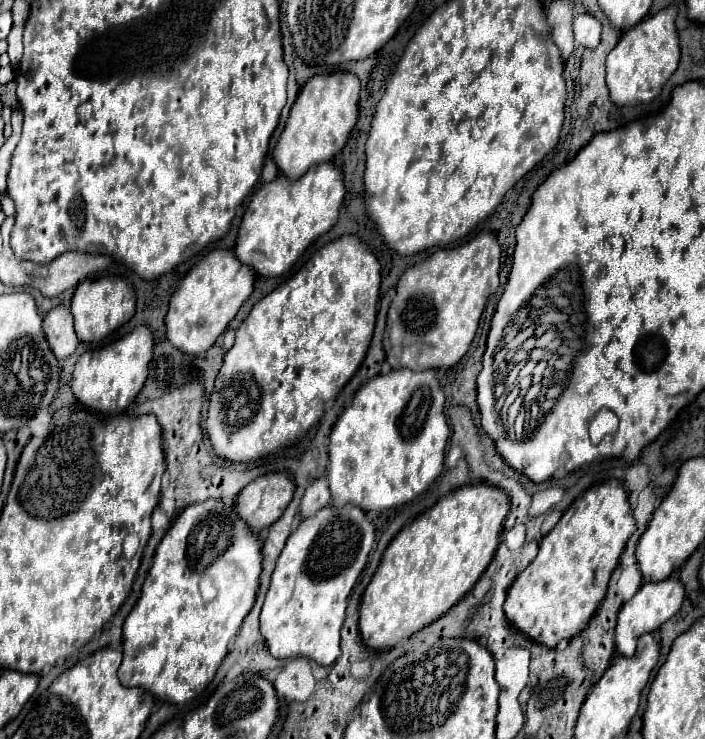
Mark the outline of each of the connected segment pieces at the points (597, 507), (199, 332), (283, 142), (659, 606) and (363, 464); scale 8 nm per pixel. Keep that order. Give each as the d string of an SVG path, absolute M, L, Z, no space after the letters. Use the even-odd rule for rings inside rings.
M619 480L591 486L561 516L557 526L543 536L533 562L519 572L505 600L505 616L517 630L543 646L571 640L585 628L597 604L607 592L607 582L619 564L619 556L635 532L627 490Z
M209 252L189 270L169 300L169 312L165 318L169 342L191 356L209 350L235 318L241 304L251 296L253 280L253 268L241 264L233 252Z
M335 72L309 78L295 100L285 130L273 150L273 158L279 170L291 180L295 180L303 176L313 164L333 160L333 156L345 146L349 132L357 122L357 102L359 78L355 74Z
M667 578L661 582L645 582L637 594L627 600L619 612L619 622L615 628L615 648L623 656L633 656L637 648L637 640L645 632L657 630L663 622L667 622L671 616L675 616L683 602L683 584L675 578Z
M401 368L371 378L357 390L351 404L343 410L331 430L327 480L333 506L341 508L351 504L361 510L387 510L413 500L443 472L447 438L449 426L445 418L445 394L433 368L421 372Z

